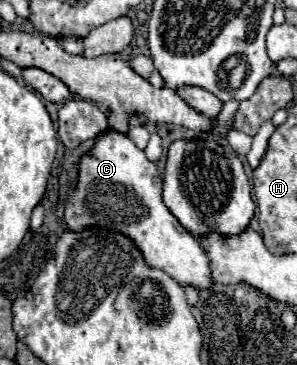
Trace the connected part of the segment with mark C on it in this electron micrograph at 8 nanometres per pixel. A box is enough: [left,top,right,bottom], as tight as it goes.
[64,129,212,289]

